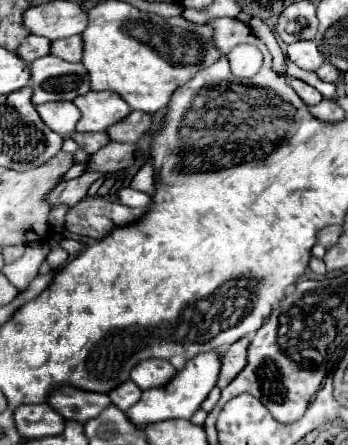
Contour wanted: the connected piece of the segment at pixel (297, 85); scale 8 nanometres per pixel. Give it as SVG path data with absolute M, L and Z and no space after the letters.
M290 78L288 82L290 82L290 86L300 94L300 98L302 98L308 106L316 106L316 104L322 100L322 94L320 94L316 88L312 88L310 84L306 84L306 82L298 80L298 78Z

